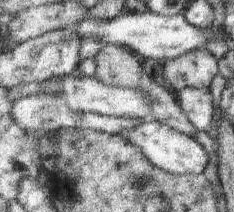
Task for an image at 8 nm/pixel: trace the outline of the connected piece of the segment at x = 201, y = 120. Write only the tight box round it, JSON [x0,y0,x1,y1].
[178,87,215,132]

